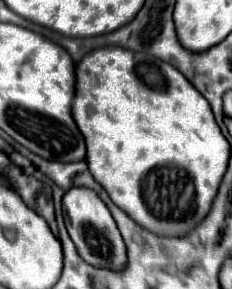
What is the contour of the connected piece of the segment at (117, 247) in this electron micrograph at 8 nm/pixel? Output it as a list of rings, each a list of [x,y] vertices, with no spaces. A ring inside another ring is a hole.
[[[72,187],[64,193],[62,205],[66,211],[66,217],[70,221],[70,237],[78,249],[78,255],[94,265],[94,267],[108,267],[108,269],[122,269],[126,263],[126,247],[122,241],[122,235],[108,211],[108,207],[102,203],[102,199],[92,191],[84,187]]]

